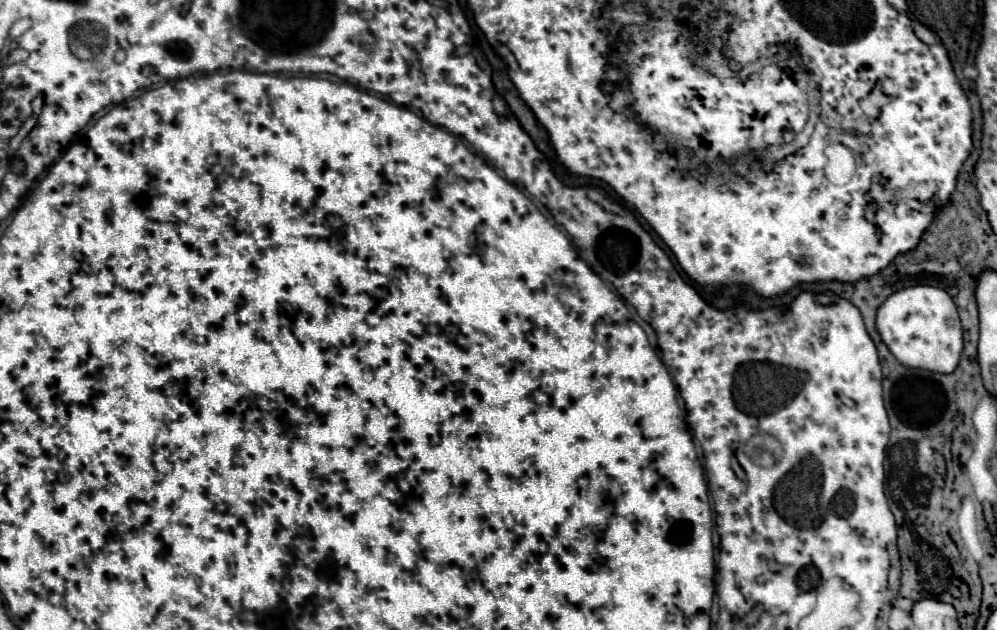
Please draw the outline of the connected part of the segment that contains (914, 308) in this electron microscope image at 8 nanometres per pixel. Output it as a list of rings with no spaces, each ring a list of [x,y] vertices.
[[[913,285],[895,291],[877,313],[877,331],[889,351],[907,367],[953,373],[963,351],[963,327],[953,299],[941,287]]]

